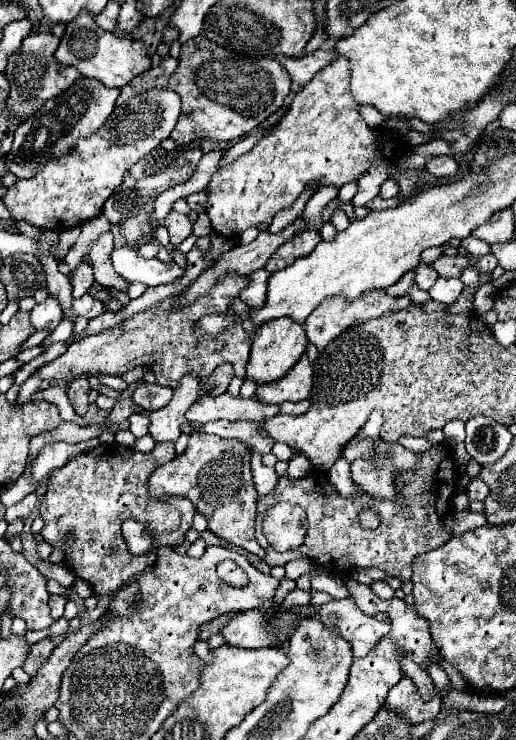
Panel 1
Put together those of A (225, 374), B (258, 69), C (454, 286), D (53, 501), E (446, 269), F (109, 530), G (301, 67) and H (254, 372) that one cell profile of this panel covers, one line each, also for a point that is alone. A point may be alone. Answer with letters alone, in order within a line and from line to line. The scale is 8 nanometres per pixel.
A
B
C
D F
E
G
H

